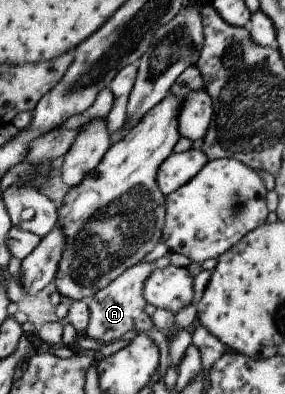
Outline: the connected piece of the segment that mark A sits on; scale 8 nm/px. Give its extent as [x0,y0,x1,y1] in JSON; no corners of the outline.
[82,261,153,344]

